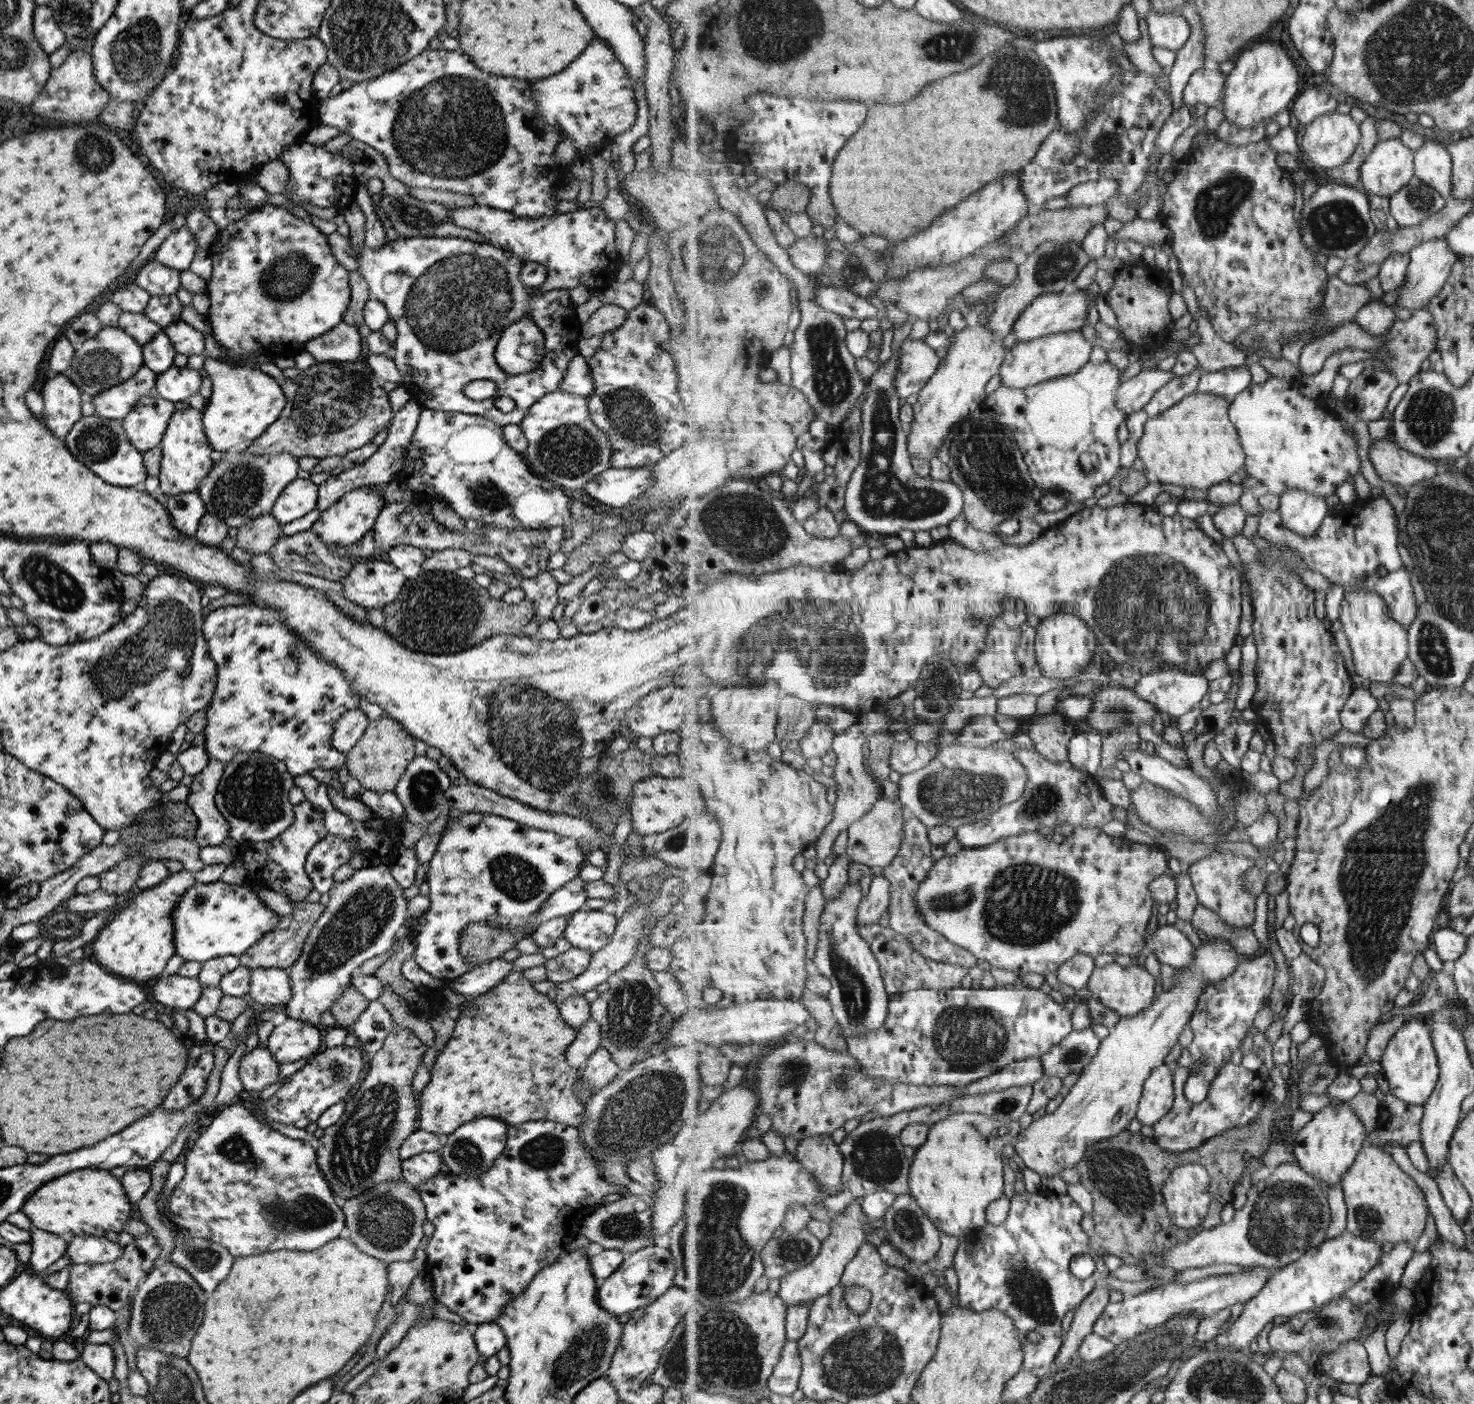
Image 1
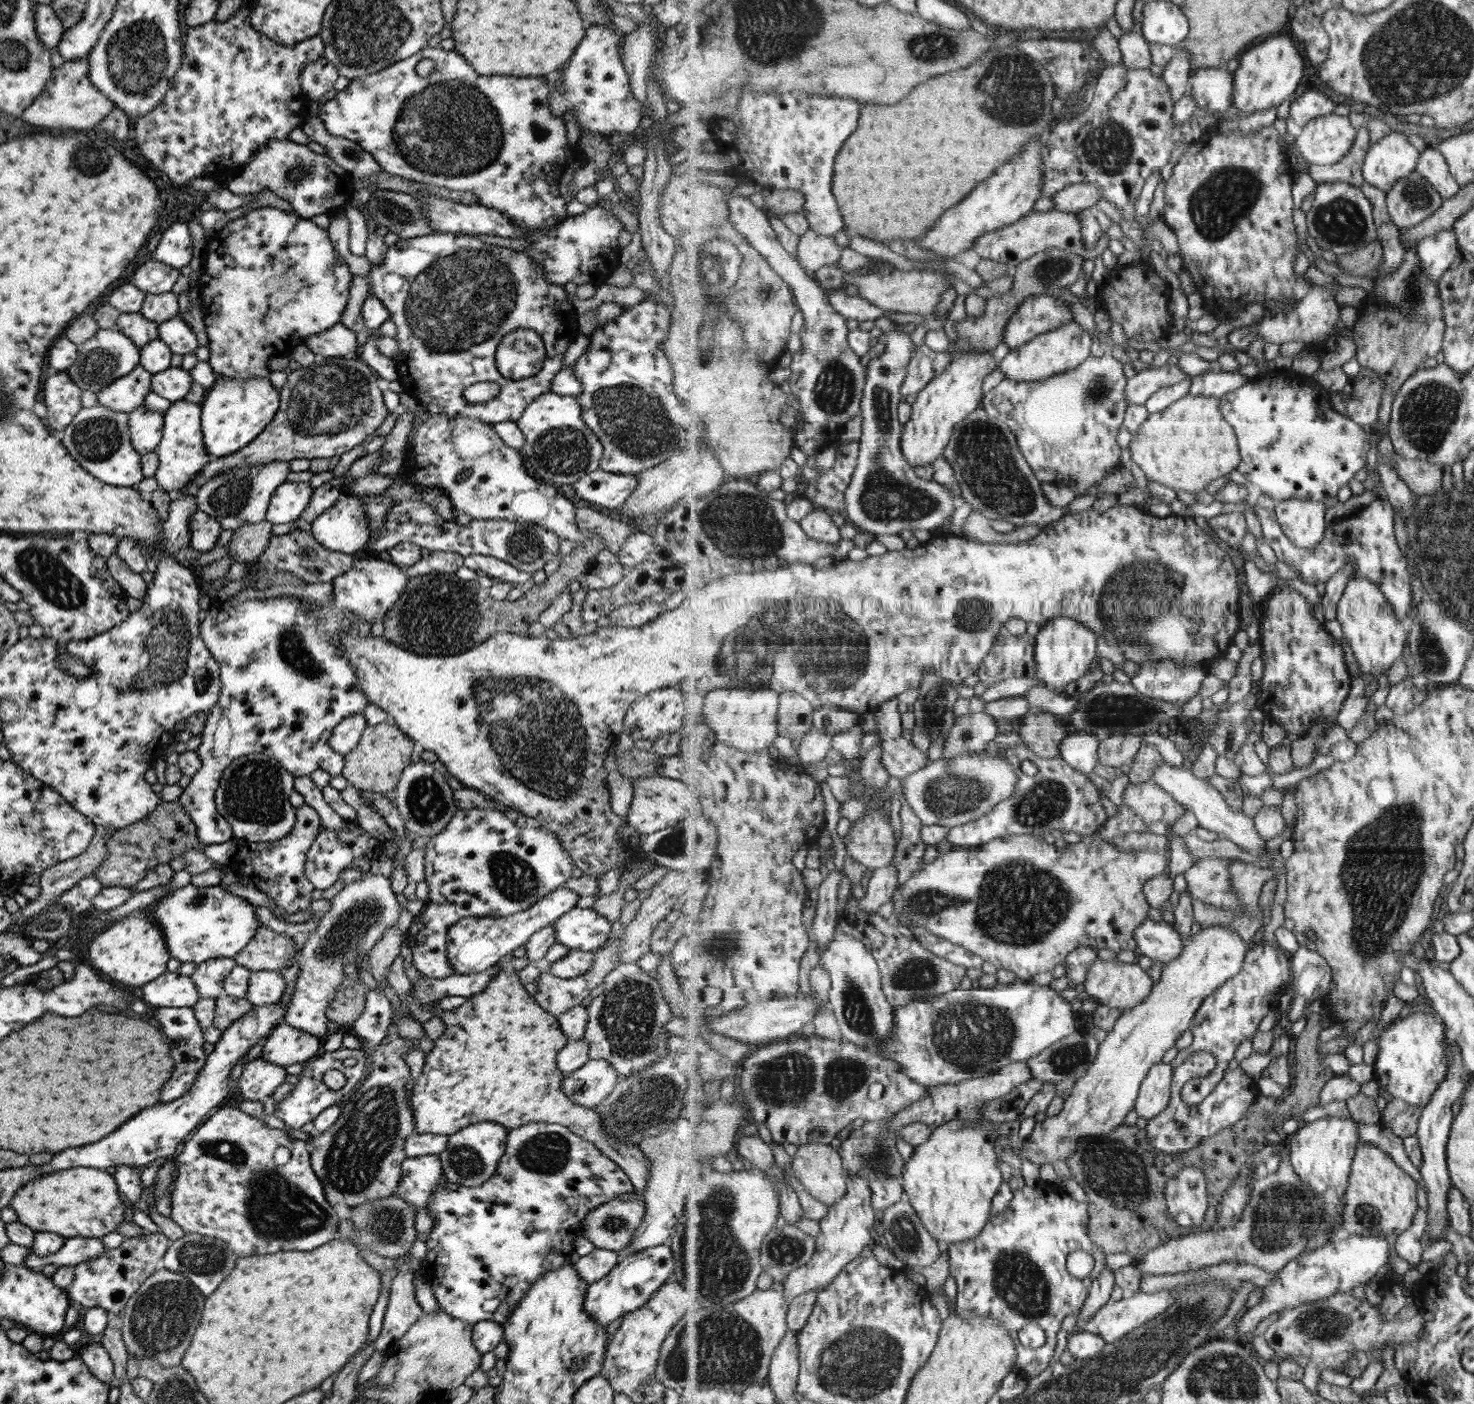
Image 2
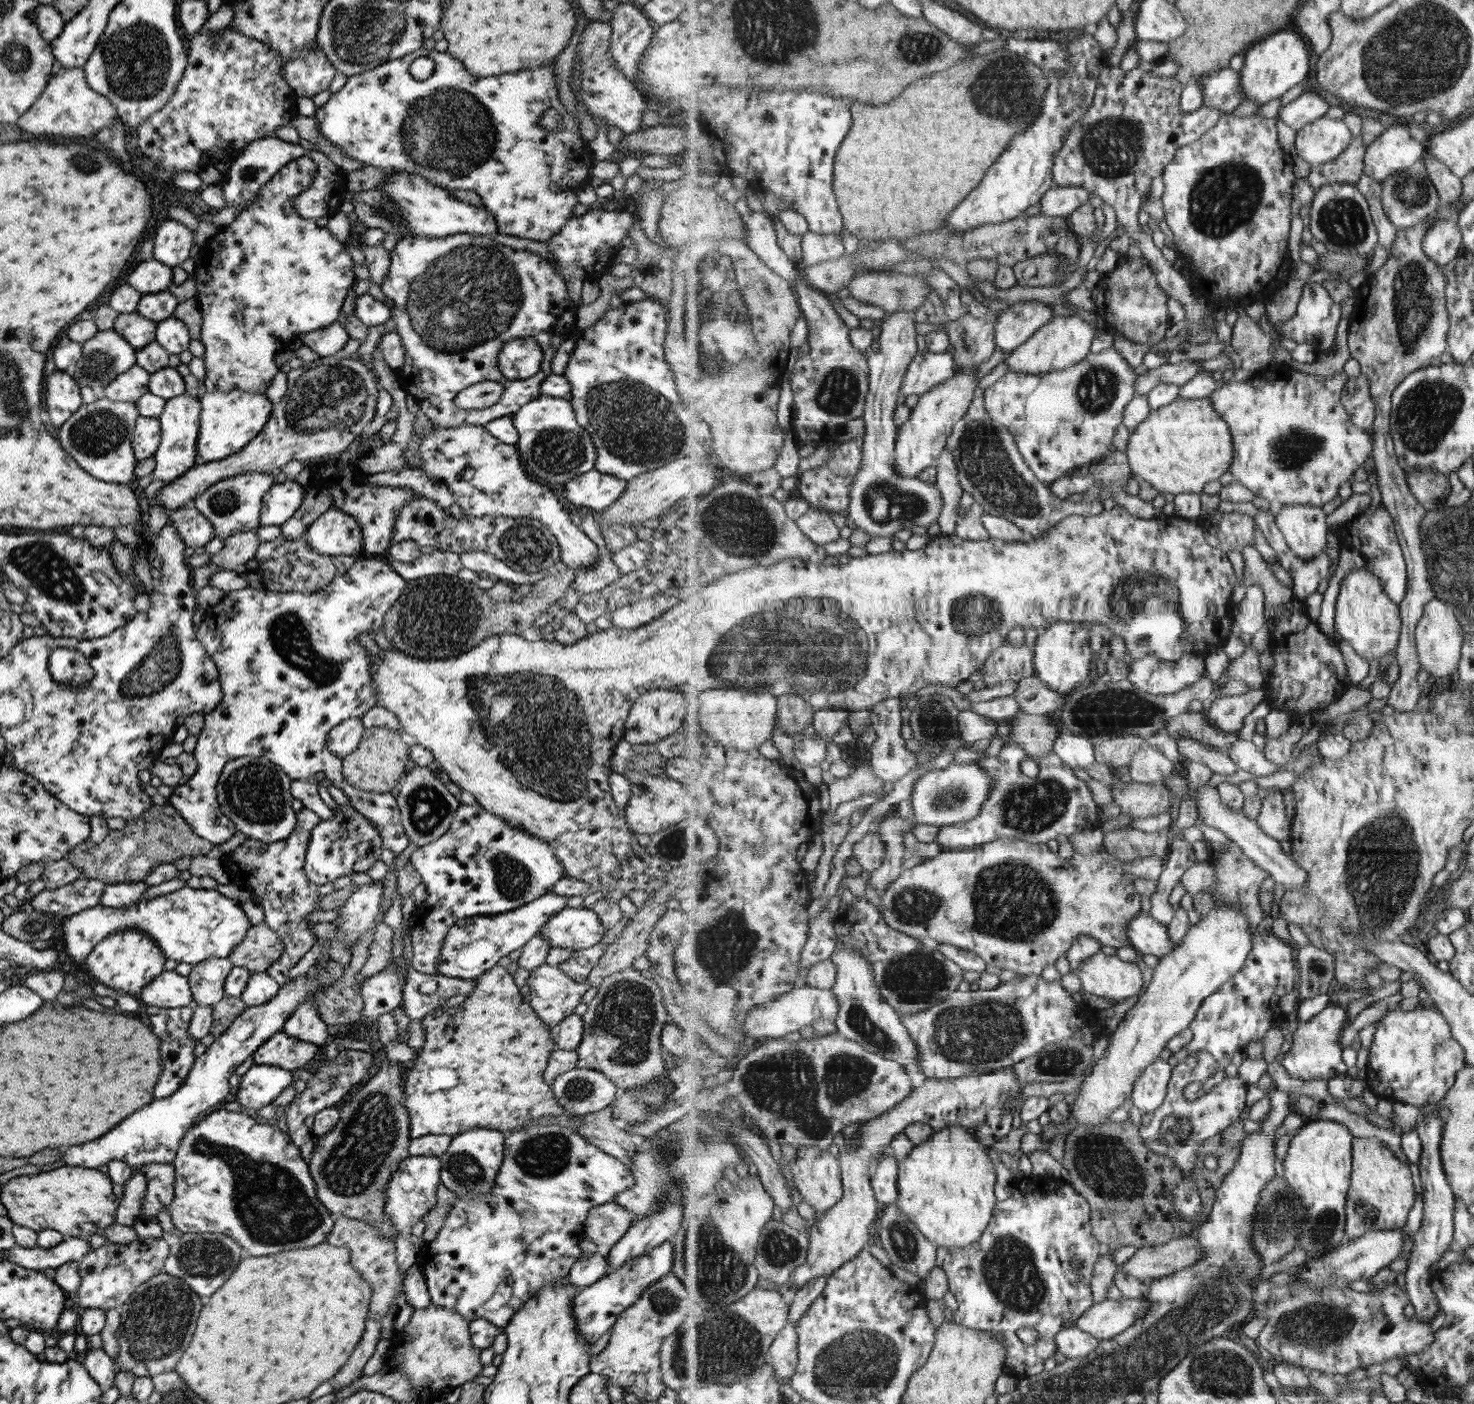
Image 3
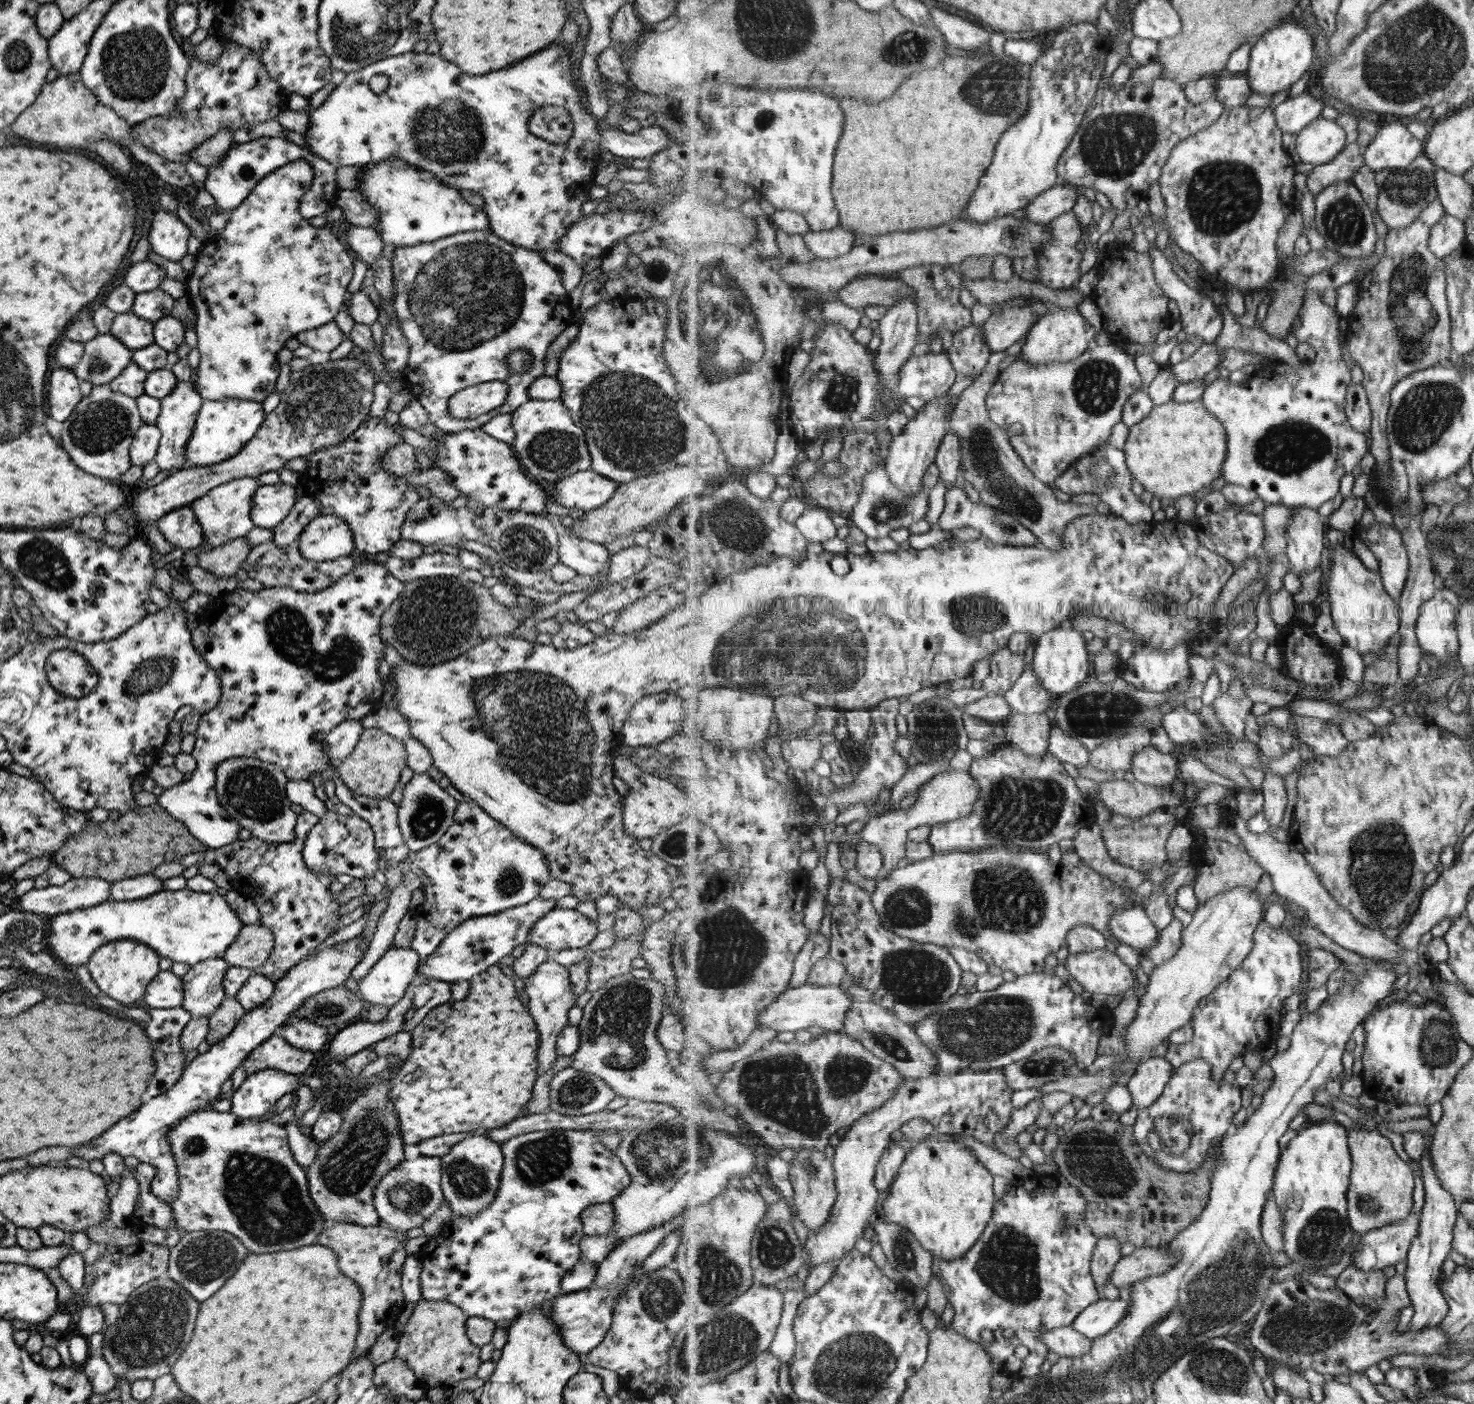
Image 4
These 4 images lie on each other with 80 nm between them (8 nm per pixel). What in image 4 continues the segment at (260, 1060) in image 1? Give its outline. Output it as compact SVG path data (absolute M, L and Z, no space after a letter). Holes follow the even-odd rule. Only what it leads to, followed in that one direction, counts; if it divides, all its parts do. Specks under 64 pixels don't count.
M274 1069L256 1071L247 1075L232 1092L228 1111L239 1118L248 1118L251 1122L268 1120L275 1114L275 1102L281 1096L295 1091L300 1083L300 1077Z

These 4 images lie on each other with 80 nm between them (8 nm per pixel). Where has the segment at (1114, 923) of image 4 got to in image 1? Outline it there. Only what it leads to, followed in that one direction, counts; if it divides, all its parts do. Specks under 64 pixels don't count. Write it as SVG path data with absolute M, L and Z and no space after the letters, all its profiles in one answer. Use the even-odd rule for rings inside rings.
M1174 922L1158 926L1153 936L1146 934L1145 941L1147 941L1146 953L1154 953L1161 964L1175 971L1189 968L1191 962L1195 960L1197 948Z

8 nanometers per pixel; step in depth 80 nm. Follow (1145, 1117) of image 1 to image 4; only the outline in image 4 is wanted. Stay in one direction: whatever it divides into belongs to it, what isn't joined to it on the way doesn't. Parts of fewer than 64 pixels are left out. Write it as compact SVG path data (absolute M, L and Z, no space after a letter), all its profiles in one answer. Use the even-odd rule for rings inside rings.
M1152 1057L1136 1068L1127 1085L1139 1110L1150 1107L1159 1100L1171 1080L1173 1068L1165 1057Z

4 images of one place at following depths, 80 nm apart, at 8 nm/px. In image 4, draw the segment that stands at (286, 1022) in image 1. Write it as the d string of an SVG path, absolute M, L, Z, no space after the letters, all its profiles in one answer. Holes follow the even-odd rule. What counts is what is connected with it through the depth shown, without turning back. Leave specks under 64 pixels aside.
M275 1034L251 1050L241 1066L246 1076L263 1069L274 1069L301 1078L313 1060L313 1053L293 1048L282 1036Z

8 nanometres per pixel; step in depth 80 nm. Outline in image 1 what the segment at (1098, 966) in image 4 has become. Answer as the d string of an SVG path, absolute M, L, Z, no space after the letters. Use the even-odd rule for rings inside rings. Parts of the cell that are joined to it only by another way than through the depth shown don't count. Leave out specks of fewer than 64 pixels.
M1114 962L1102 968L1096 968L1091 975L1088 988L1093 994L1099 996L1103 1005L1117 1011L1122 1018L1137 1016L1146 1011L1147 1008L1151 1008L1155 1004L1155 998L1157 998L1155 986L1157 986L1157 979L1153 974L1149 974L1140 962L1127 967Z

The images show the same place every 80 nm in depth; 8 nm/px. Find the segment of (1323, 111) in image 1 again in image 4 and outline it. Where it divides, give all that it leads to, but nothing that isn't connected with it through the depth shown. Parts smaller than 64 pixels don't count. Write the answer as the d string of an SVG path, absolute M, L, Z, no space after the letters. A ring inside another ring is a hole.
M1311 94L1289 97L1283 104L1274 109L1279 128L1283 132L1298 135L1311 122L1317 120L1323 112L1323 102L1313 98Z

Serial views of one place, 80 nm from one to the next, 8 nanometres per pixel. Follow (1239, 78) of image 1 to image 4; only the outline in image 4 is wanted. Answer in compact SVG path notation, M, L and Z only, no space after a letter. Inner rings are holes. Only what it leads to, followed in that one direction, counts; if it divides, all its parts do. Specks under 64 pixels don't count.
M1285 20L1273 30L1267 32L1252 47L1250 65L1245 73L1255 94L1273 96L1277 92L1288 90L1303 78L1303 74L1313 64L1313 36L1309 30L1293 20Z

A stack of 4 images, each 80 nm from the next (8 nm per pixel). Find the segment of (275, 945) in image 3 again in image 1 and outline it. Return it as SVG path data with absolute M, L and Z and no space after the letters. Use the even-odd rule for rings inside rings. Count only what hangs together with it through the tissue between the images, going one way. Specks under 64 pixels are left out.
M308 901L302 902L291 902L292 908L292 919L287 929L285 930L273 930L259 938L257 942L253 943L251 948L247 948L246 952L243 952L239 958L239 965L249 970L255 968L276 968L283 970L289 970L294 964L295 960L299 957L303 948L305 938L311 930L317 917L323 912L324 904L319 901L311 903Z

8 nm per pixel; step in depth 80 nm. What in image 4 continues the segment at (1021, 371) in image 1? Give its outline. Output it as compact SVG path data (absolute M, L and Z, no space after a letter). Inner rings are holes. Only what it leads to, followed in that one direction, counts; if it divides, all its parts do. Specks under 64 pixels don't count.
M1055 308L1051 312L1043 315L1028 332L1021 353L1016 359L1025 359L1031 364L1047 364L1069 362L1081 356L1088 348L1093 345L1097 332L1089 324L1089 320L1079 312L1078 309L1059 309Z

